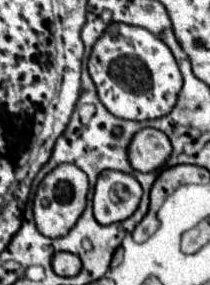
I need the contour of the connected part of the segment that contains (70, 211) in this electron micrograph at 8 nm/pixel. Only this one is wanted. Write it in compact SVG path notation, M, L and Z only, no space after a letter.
M60 164L40 182L34 196L34 222L36 228L48 238L60 238L70 232L84 212L88 194L88 176L74 164Z

